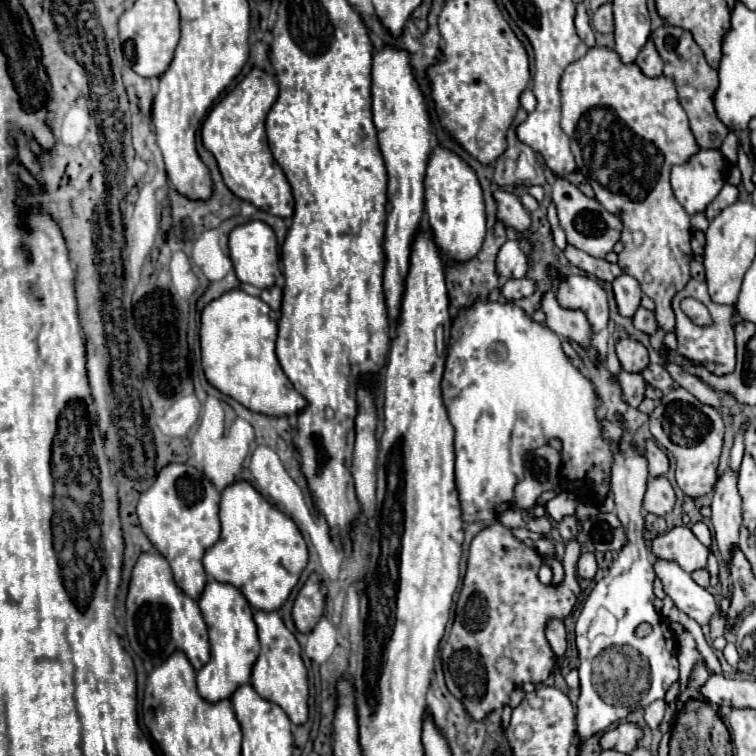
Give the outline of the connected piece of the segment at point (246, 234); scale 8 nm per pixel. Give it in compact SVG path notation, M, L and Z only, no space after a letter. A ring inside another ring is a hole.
M246 222L242 226L236 226L230 232L228 240L230 260L234 264L234 272L240 282L252 284L256 288L270 288L274 286L276 278L280 276L280 256L278 256L278 242L274 230L264 222Z

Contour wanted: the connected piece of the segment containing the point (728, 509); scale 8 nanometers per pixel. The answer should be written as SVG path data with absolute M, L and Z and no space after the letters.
M726 468L724 474L714 484L714 496L712 496L710 508L712 508L710 518L712 518L718 546L720 546L724 560L728 562L732 548L738 544L738 530L742 522L736 474L730 472L730 468Z

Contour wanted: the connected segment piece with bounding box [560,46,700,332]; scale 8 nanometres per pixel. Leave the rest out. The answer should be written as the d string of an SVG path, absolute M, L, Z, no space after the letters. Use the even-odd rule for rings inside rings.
M594 46L586 56L572 62L560 80L562 92L562 130L570 138L570 148L576 158L578 170L586 176L588 184L594 188L596 200L608 210L616 212L622 218L622 244L624 250L618 254L618 266L634 276L642 292L650 296L656 304L658 326L666 332L674 330L674 310L672 298L682 290L690 280L690 216L674 198L670 186L670 170L676 164L684 164L686 158L692 158L700 146L690 132L688 116L678 102L678 92L674 82L668 76L642 76L638 64L622 64L618 54L606 46ZM634 232L644 232L642 244L634 244Z

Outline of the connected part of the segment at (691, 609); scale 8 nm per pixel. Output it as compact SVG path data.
M656 560L654 570L664 584L664 592L674 600L680 612L694 618L700 626L708 624L716 616L718 604L714 596L706 588L698 586L692 576L686 574L678 564L668 560Z

